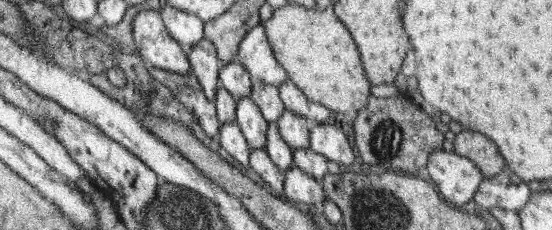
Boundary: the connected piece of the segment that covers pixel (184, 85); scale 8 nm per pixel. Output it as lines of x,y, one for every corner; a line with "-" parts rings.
155,67
150,70
150,73
158,82
167,86
176,100
198,119
210,138
218,139
221,124
217,118
215,102
208,100
194,74
180,74

